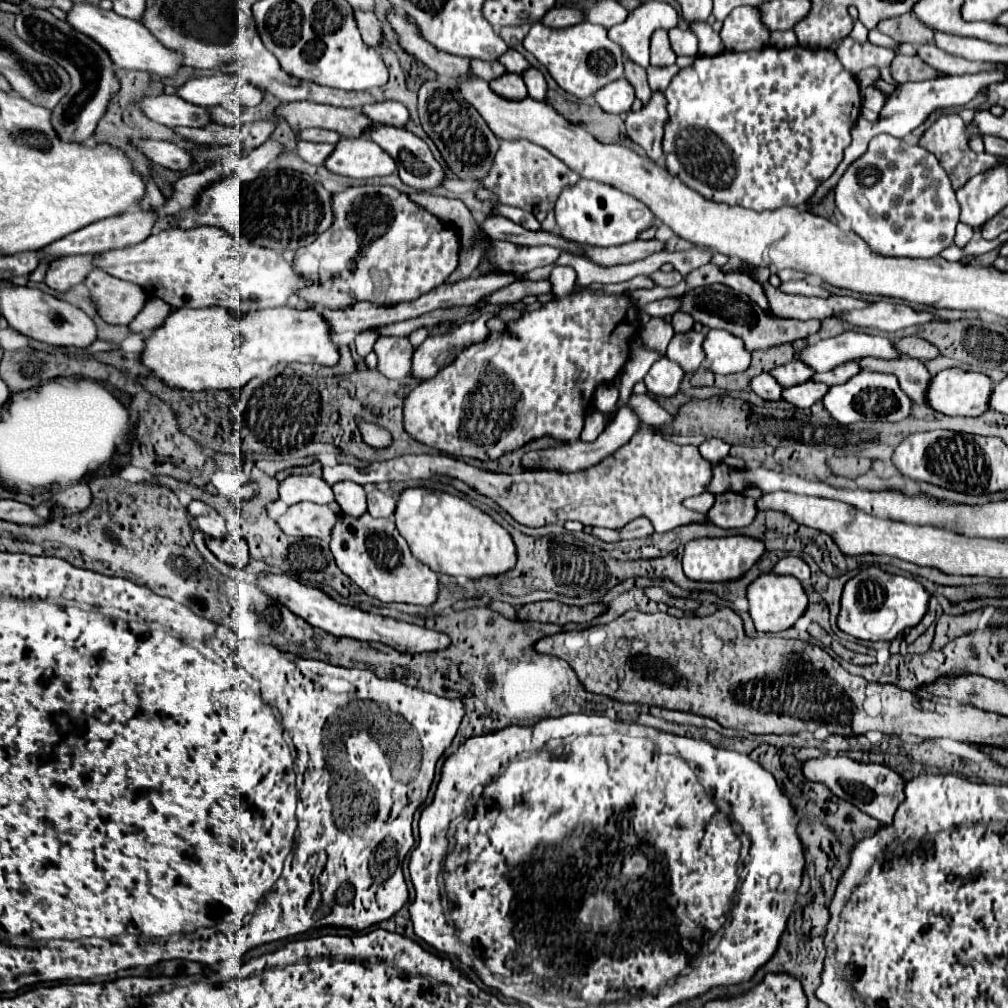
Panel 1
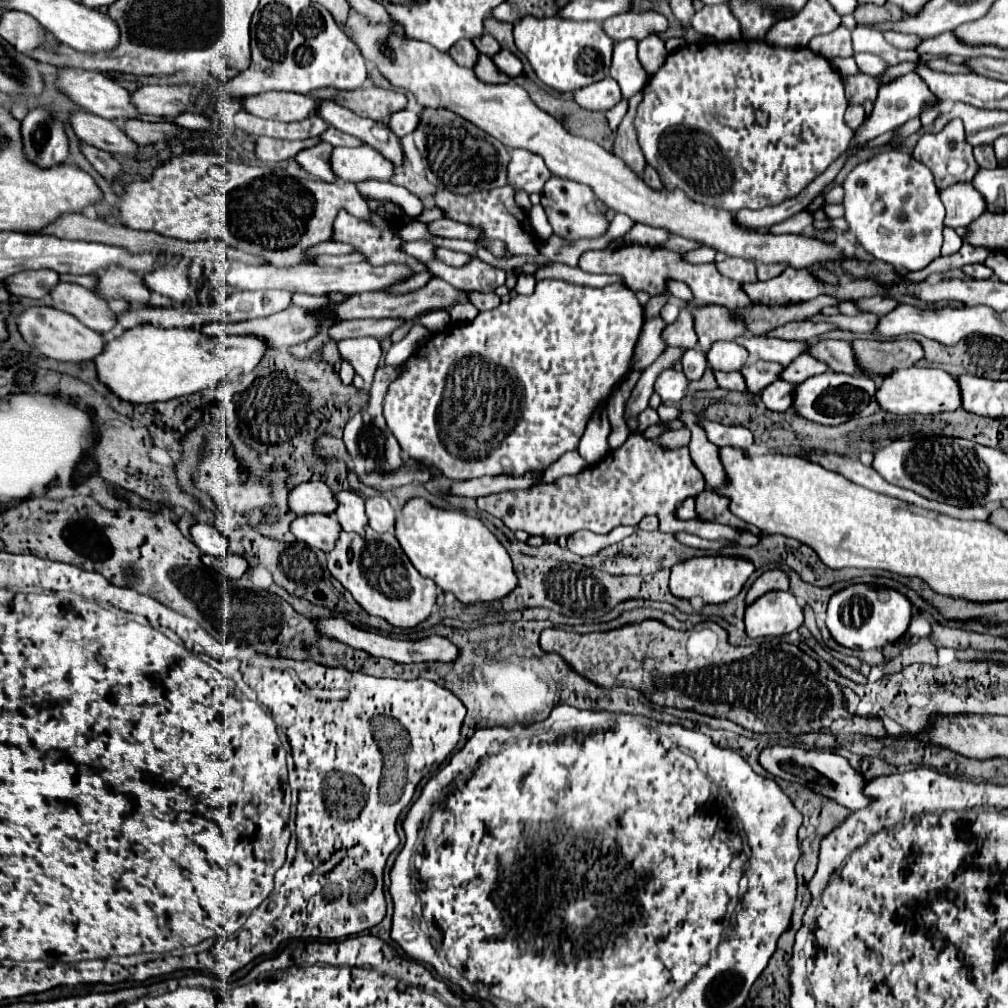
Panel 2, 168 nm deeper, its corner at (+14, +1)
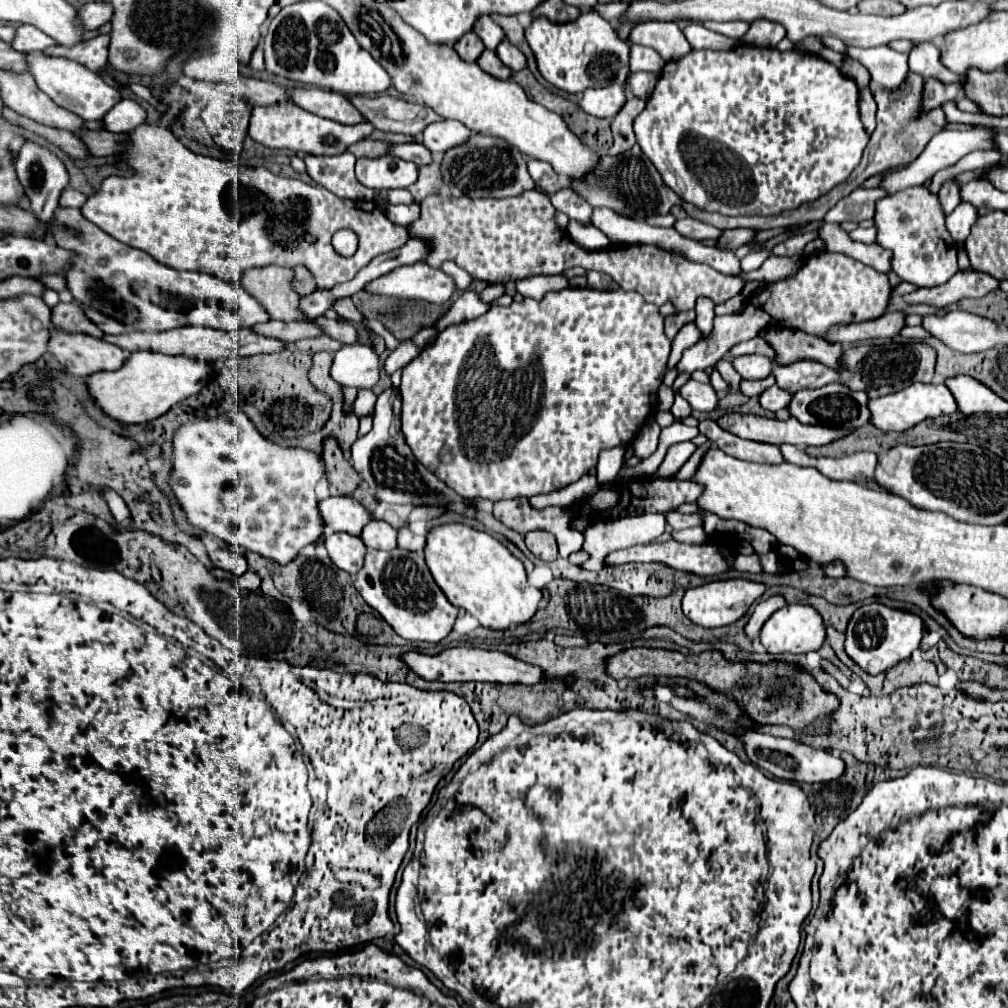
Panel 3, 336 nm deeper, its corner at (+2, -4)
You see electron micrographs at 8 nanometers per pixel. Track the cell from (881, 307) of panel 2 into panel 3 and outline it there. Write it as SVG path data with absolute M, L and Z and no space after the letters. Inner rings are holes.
M957 272L949 282L933 288L917 288L911 294L905 294L907 304L933 304L933 306L949 306L963 298L981 298L995 290L999 286L999 280L995 280L989 274L983 272Z

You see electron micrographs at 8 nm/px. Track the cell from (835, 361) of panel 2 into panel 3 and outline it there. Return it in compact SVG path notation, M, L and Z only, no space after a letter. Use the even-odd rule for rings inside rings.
M769 328L763 330L759 336L763 336L769 346L773 346L777 364L781 366L797 360L815 360L829 368L841 370L841 344L833 344L791 328Z

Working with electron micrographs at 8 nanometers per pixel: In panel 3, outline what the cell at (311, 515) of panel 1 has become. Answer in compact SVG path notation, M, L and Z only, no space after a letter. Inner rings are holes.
M331 534L325 538L325 546L335 566L349 572L351 576L361 570L363 558L367 554L367 548L361 538L353 538L351 534Z

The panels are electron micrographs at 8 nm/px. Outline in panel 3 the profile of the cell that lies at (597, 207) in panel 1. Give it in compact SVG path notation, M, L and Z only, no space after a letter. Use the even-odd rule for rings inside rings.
M561 188L559 192L555 192L555 194L551 194L551 204L559 210L559 212L563 212L563 214L567 214L569 218L573 218L573 220L579 220L579 222L589 222L589 216L591 216L591 206L577 194L577 192L573 192L571 188Z

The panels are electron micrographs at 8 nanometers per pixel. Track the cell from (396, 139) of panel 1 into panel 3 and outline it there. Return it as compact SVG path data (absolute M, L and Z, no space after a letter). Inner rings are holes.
M291 88L289 96L293 104L317 116L323 116L323 118L329 118L341 124L365 122L365 118L357 112L357 108L343 94L327 92L321 88Z

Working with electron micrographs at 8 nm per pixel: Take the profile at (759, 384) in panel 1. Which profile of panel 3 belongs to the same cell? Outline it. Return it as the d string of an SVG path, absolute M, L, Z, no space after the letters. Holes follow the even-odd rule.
M723 358L721 362L717 362L717 364L715 364L715 368L717 368L717 370L719 370L719 374L723 376L723 380L725 380L725 382L731 386L731 390L733 390L733 392L737 392L737 390L739 390L741 376L735 372L735 368L731 366L731 362Z

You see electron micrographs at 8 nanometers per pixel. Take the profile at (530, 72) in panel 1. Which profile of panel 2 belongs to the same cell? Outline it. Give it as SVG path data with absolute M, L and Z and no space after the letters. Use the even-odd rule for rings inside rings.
M507 49L499 51L499 53L493 57L493 61L495 61L495 65L497 65L503 73L507 73L511 79L519 77L519 75L521 75L521 71L523 71L521 61L519 61L511 51L507 51Z

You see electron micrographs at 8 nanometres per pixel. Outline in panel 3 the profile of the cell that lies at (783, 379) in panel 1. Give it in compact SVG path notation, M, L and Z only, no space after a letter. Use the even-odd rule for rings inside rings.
M771 374L767 378L763 378L763 380L741 380L741 386L739 388L741 388L741 392L745 396L759 396L761 392L765 392L773 384L775 384L775 378Z

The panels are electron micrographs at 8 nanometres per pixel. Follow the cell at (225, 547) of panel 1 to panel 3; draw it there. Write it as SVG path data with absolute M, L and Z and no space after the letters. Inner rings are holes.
M247 572L245 576L241 576L241 578L237 580L237 584L239 584L243 590L257 590L257 588L261 586L261 578L259 578L257 574L253 574L253 572Z

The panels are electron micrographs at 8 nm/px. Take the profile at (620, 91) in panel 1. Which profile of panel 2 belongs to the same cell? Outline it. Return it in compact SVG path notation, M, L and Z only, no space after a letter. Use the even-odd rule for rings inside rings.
M605 77L593 85L587 85L583 89L575 91L575 101L589 111L609 111L623 99L621 89L617 81L611 77Z

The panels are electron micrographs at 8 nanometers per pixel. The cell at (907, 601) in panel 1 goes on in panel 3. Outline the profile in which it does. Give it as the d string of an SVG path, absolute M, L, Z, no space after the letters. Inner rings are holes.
M867 604L855 610L849 626L847 626L847 640L845 652L849 658L867 674L881 674L899 664L901 660L909 658L913 650L919 648L923 636L923 622L919 616L903 610L893 610L883 604Z

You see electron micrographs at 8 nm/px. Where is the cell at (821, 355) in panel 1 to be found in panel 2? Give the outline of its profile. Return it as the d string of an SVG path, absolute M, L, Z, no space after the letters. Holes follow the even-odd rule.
M737 337L735 343L743 345L749 351L749 363L763 359L777 361L783 367L793 363L801 353L807 353L811 345L811 341L783 341L769 337Z

